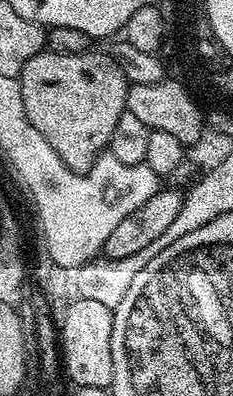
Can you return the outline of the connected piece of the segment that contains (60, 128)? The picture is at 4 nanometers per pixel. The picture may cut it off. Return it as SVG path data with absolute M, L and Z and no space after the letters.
M43 50L36 54L24 66L20 77L24 110L28 114L28 122L44 134L44 138L52 146L52 150L64 161L73 173L86 174L94 161L107 151L112 130L120 114L126 111L126 75L118 69L118 63L110 59L105 51L87 50L80 54L56 54Z

